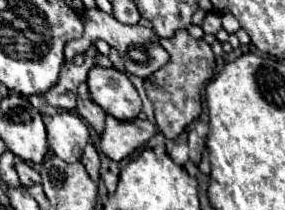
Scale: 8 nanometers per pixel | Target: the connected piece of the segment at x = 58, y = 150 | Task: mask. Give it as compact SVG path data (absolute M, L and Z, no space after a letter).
M60 112L52 116L46 124L48 144L58 158L64 162L78 162L88 144L88 128L80 116L70 112Z

